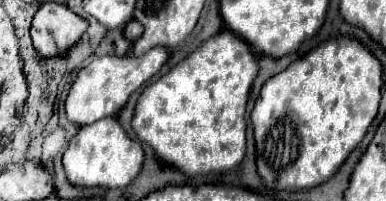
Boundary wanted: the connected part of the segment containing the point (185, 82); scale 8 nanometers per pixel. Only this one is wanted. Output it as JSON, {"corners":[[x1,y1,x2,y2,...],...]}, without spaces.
{"corners":[[221,30,141,92,131,120,133,132,141,142,153,148,159,160,175,166,187,176,227,172,235,168,245,156,245,106,255,76,257,62,249,46,233,32]]}

